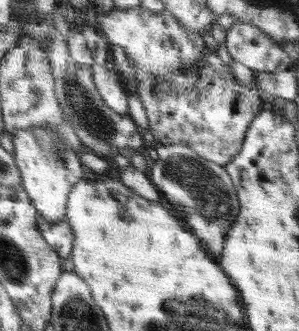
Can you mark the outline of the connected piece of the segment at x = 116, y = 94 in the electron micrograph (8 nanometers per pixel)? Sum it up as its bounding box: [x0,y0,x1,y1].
[91,63,127,115]

